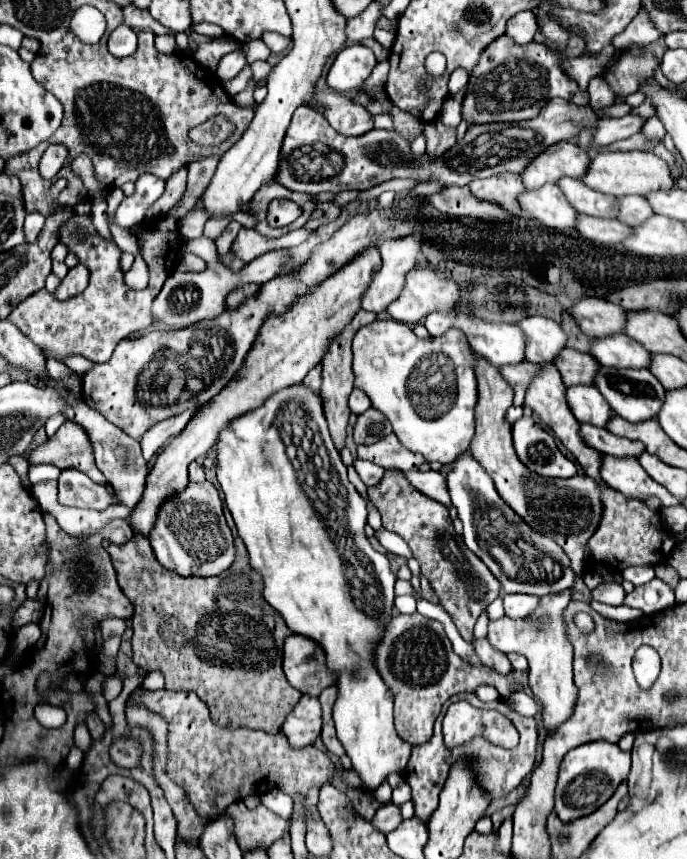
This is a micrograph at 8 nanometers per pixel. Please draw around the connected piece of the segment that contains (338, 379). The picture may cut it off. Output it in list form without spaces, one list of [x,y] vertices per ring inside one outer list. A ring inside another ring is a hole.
[[[362,310],[360,314],[352,318],[352,322],[342,330],[342,334],[330,344],[326,356],[322,358],[322,386],[320,386],[320,396],[324,400],[324,414],[330,426],[330,434],[332,440],[336,444],[338,450],[344,448],[344,440],[346,440],[346,426],[348,426],[348,416],[350,416],[350,408],[348,408],[348,396],[354,388],[354,374],[352,374],[352,338],[358,332],[358,328],[374,322],[378,318],[378,314]]]

